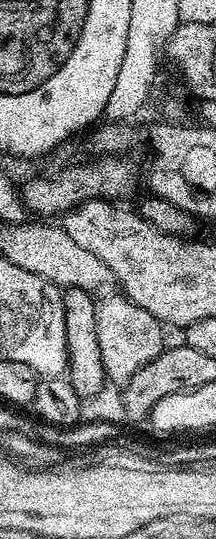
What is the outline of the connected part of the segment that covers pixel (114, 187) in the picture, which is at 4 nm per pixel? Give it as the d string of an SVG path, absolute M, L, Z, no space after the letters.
M97 158L94 164L85 164L82 168L65 168L62 172L57 172L54 176L37 176L34 180L29 180L20 189L19 195L25 202L25 207L30 213L38 212L38 217L53 218L53 215L64 214L71 208L78 208L83 202L88 200L111 200L114 202L124 201L124 196L129 196L137 188L137 168L129 158Z

